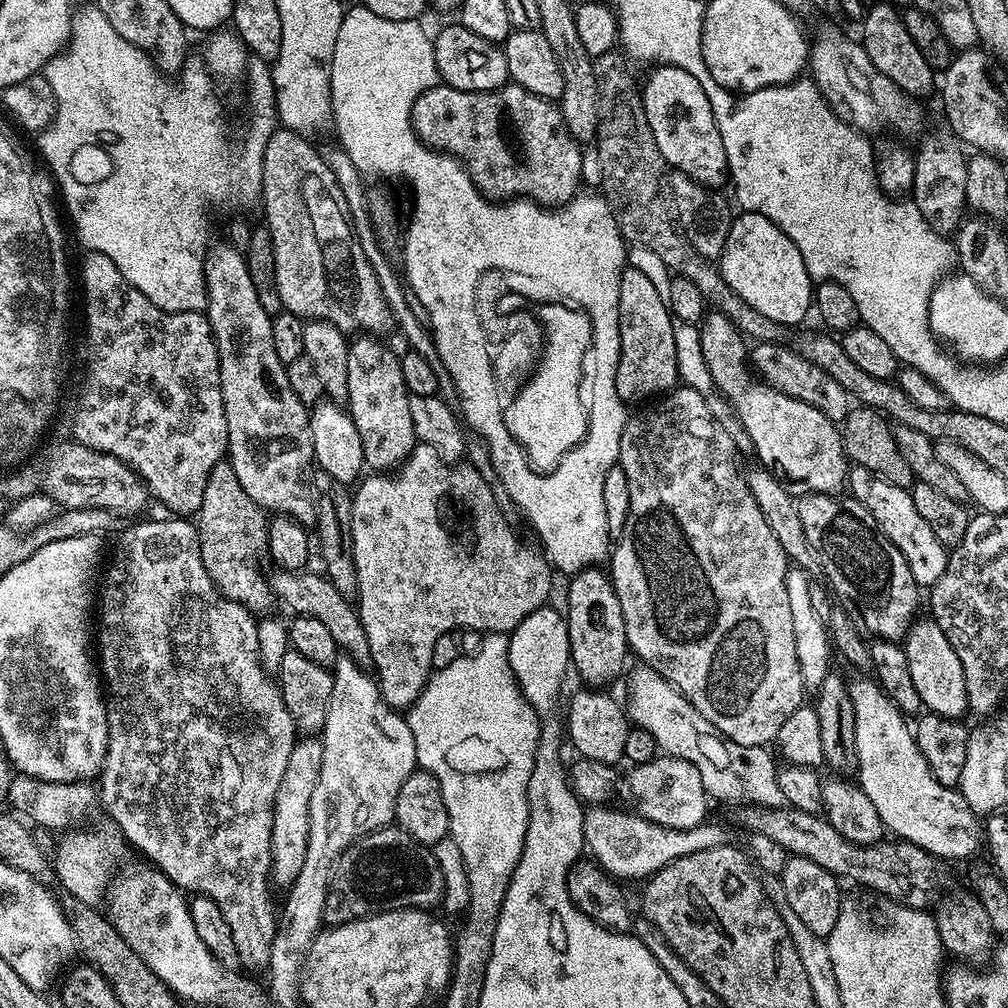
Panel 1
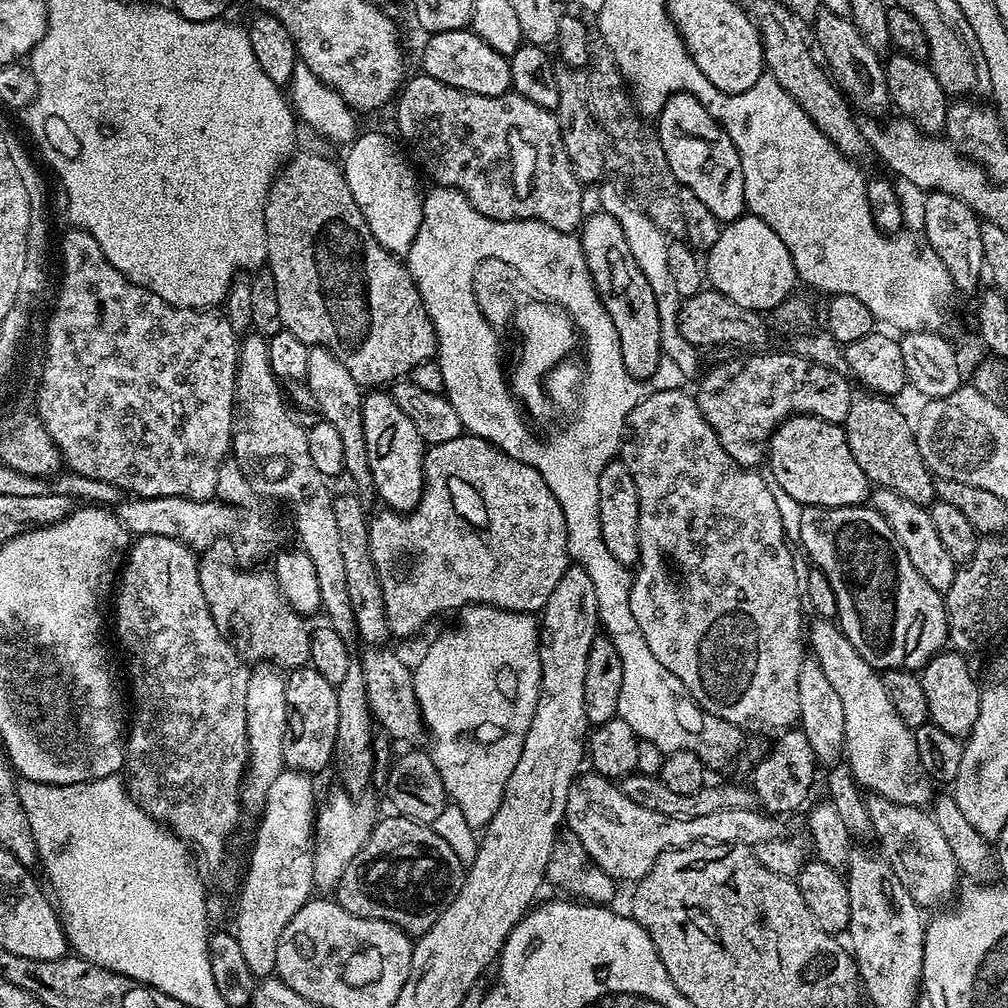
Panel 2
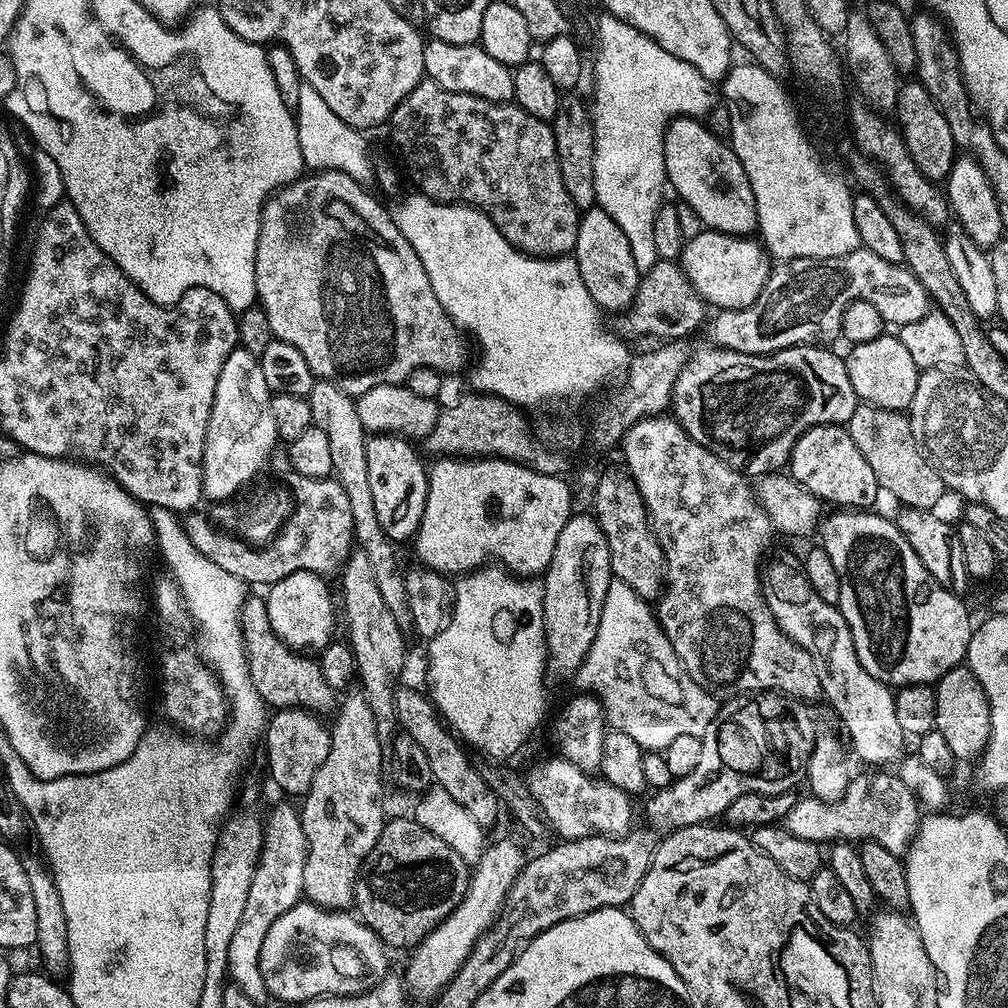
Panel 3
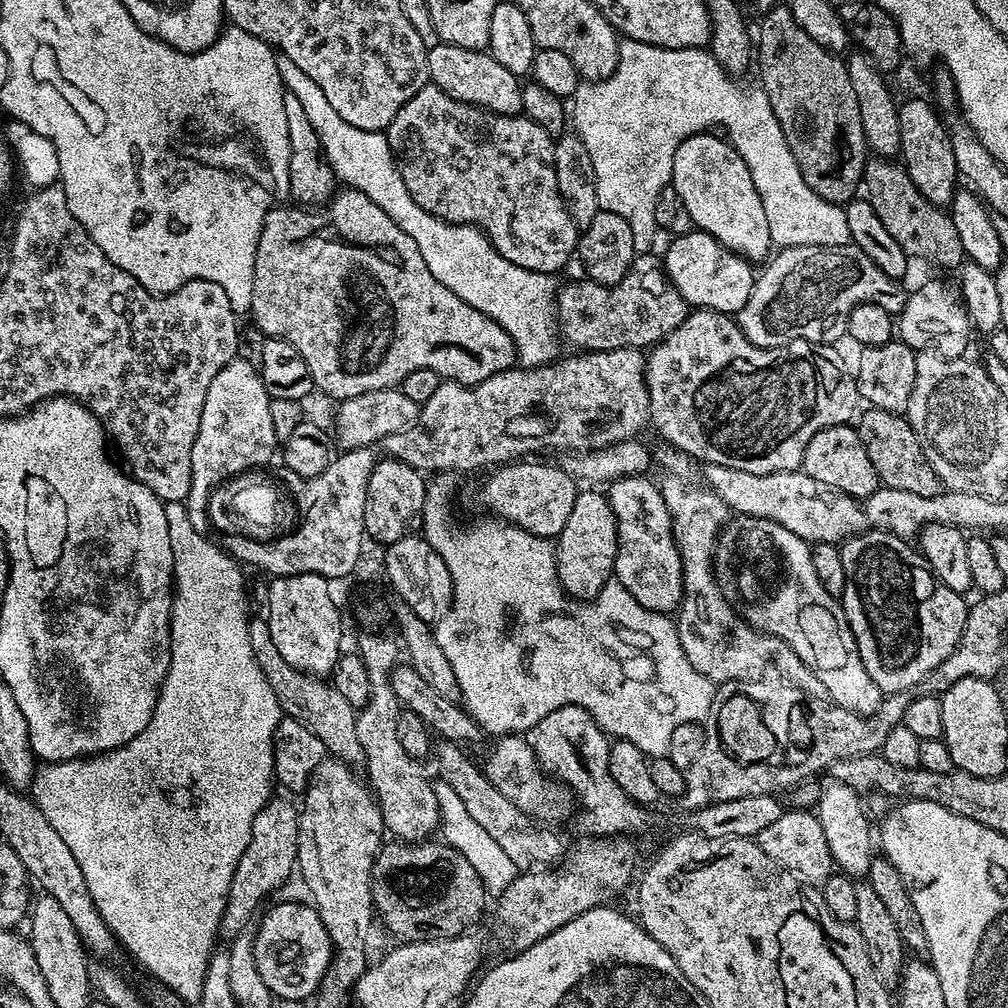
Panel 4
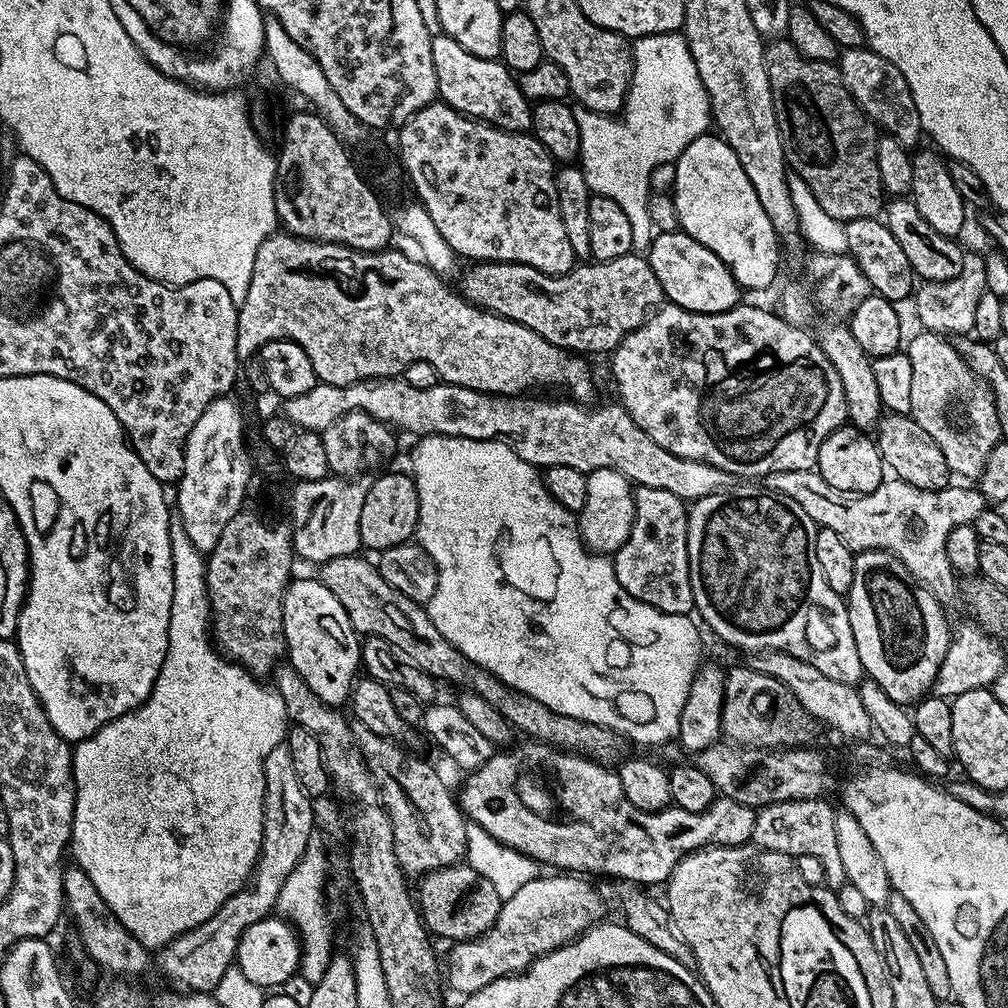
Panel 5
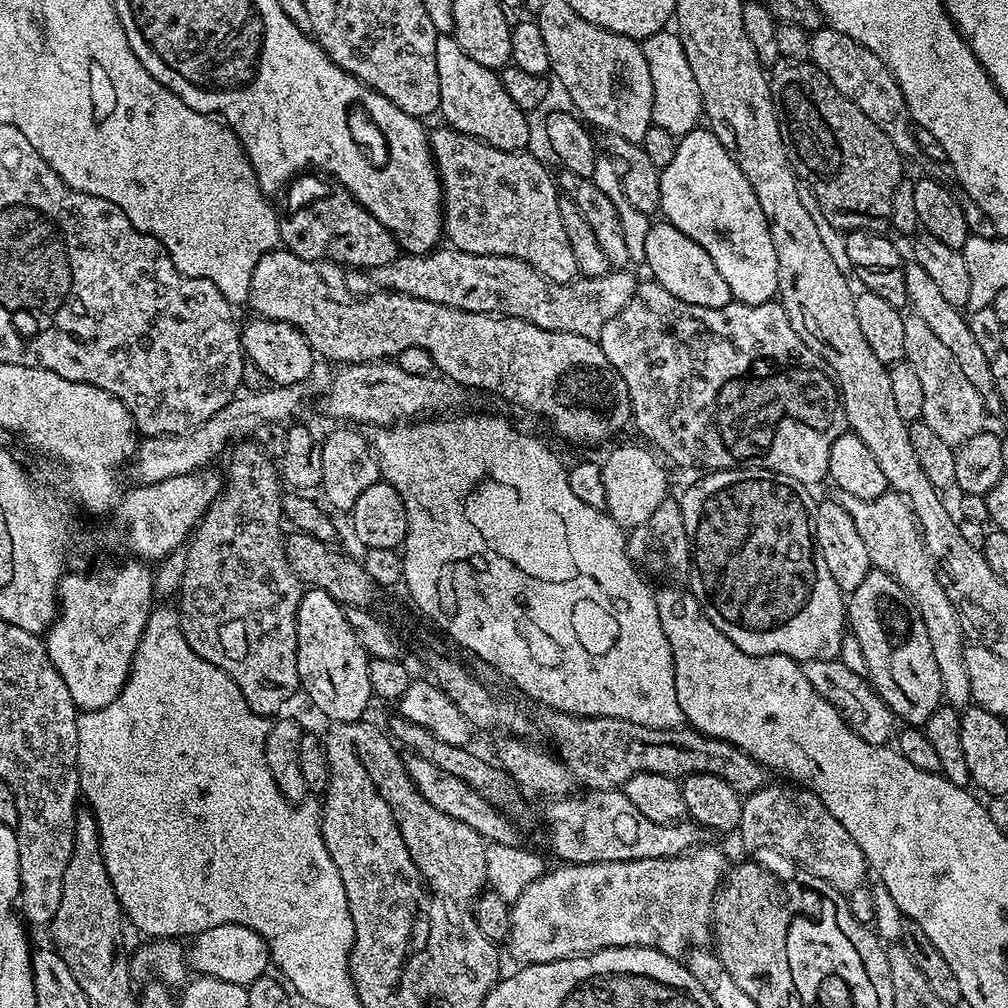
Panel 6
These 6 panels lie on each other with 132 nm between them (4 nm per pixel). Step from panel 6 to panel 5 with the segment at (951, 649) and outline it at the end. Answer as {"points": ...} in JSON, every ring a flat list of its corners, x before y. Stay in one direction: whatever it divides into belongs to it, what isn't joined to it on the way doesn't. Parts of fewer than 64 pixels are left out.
{"points":[[806,470,775,472,763,477,762,484,767,491,778,492,780,495,798,502,798,506,802,506,802,510,806,510,806,514,810,514,810,518,817,526,826,530,834,530,834,534,838,534,838,538,842,538,842,542,846,542,846,546,850,546,853,553,882,550,894,554,900,559,902,566,906,566,906,570,910,570,912,577,922,586,926,586,926,590,930,590,930,594,934,594,938,603,951,606,955,602,956,592,958,596,958,573,953,570,950,560,946,558,946,538,950,538,950,530,954,530,954,526,973,524,978,518,978,514,982,514,986,501,983,494,975,487,955,488,955,486,949,486,942,490,918,490,918,486,910,486,901,480,888,478,878,486,878,490,856,494,850,498,849,493,834,490,834,486,830,486,824,481,819,472,815,470,811,472]]}

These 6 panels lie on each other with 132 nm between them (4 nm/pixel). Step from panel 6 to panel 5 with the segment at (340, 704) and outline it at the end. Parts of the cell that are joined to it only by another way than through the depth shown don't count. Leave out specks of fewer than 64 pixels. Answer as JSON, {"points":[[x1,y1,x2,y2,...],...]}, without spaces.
{"points":[[296,578,289,584,284,595,284,642,287,663,322,702,333,706,349,703,362,668,361,641,346,610,342,610,342,602,326,590,320,579]]}

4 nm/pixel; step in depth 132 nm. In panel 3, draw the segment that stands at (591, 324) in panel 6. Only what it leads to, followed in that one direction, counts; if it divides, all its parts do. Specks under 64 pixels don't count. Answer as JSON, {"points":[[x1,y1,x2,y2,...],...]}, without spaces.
{"points":[[657,260,649,272,640,277,640,289,636,291,636,301,627,311,626,317,632,322,636,332,645,332,648,336,661,336,661,341,683,340,691,337,696,327,706,320,704,299,694,290,686,278,683,267,672,260]]}

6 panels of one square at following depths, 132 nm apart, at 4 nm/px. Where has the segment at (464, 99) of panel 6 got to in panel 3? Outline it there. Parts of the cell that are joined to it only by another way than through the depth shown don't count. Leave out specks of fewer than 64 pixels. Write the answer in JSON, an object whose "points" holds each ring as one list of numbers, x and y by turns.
{"points":[[432,38,424,46,424,74,438,86,458,94,470,94,495,104,507,104,514,94,513,69,490,58,479,43,451,44]]}

